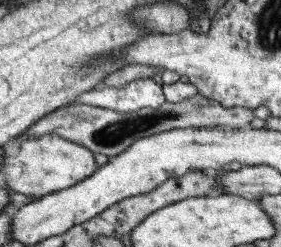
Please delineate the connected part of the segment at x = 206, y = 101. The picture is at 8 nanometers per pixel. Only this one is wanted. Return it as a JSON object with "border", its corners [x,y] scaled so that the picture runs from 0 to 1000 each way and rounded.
{"border":[[[698,377],[690,393],[669,393],[641,417],[605,417],[591,409],[569,433],[527,433],[527,441],[491,441],[477,457],[413,457],[356,433],[320,433],[320,425],[278,425],[249,417],[221,441],[199,441],[192,457],[171,457],[157,482],[128,490],[107,522],[93,522],[71,563],[107,563],[107,555],[149,555],[149,547],[206,547],[228,555],[256,579],[278,579],[306,603],[327,611],[327,628],[377,628],[377,636],[413,636],[427,628],[463,579],[484,563],[520,563],[541,547],[562,547],[577,530],[605,522],[733,522],[733,514],[883,514],[890,490],[904,482],[897,466],[904,441],[861,441],[861,433],[790,433],[776,409],[726,393]]]}

